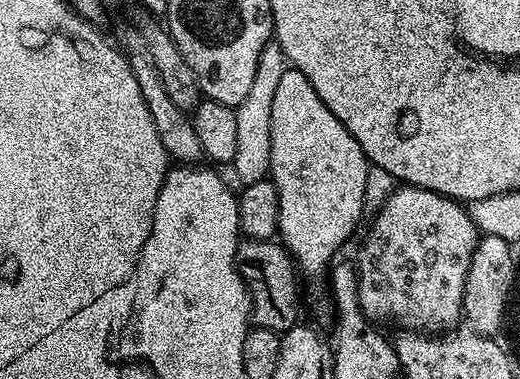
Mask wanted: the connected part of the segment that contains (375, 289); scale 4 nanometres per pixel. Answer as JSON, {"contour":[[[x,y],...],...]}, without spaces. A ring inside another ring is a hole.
{"contour":[[[401,184],[392,190],[392,194],[382,203],[382,207],[375,210],[372,221],[372,230],[364,237],[364,246],[360,249],[360,254],[354,257],[356,266],[356,298],[360,301],[360,309],[364,316],[373,323],[380,321],[393,321],[404,331],[419,331],[429,335],[439,335],[451,330],[453,326],[461,320],[464,311],[464,288],[466,287],[466,275],[470,271],[470,259],[476,254],[476,242],[478,240],[478,230],[474,222],[470,219],[467,208],[459,201],[453,201],[451,197],[444,197],[441,193],[435,193],[429,189],[423,189],[417,185]]]}

